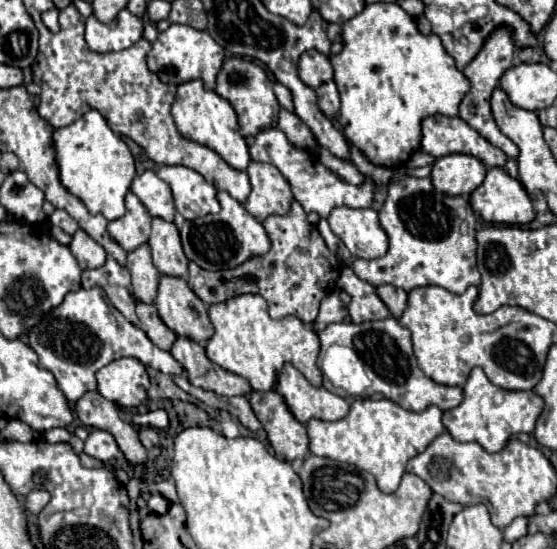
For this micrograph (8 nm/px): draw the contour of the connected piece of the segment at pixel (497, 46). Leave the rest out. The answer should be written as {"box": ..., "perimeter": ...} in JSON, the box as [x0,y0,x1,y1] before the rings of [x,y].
{"box":[459,28,517,158],"perimeter":[[[497,28],[489,40],[485,42],[485,46],[481,48],[481,52],[465,66],[463,74],[469,78],[471,82],[471,90],[465,94],[465,98],[461,100],[461,106],[459,106],[459,116],[471,126],[475,128],[483,138],[487,138],[493,146],[501,148],[509,158],[517,158],[517,146],[501,134],[501,130],[497,128],[495,120],[493,120],[493,114],[491,114],[491,92],[495,90],[495,86],[499,84],[499,78],[505,70],[509,70],[513,66],[513,56],[515,56],[515,44],[511,40],[511,30],[509,28]]]}

